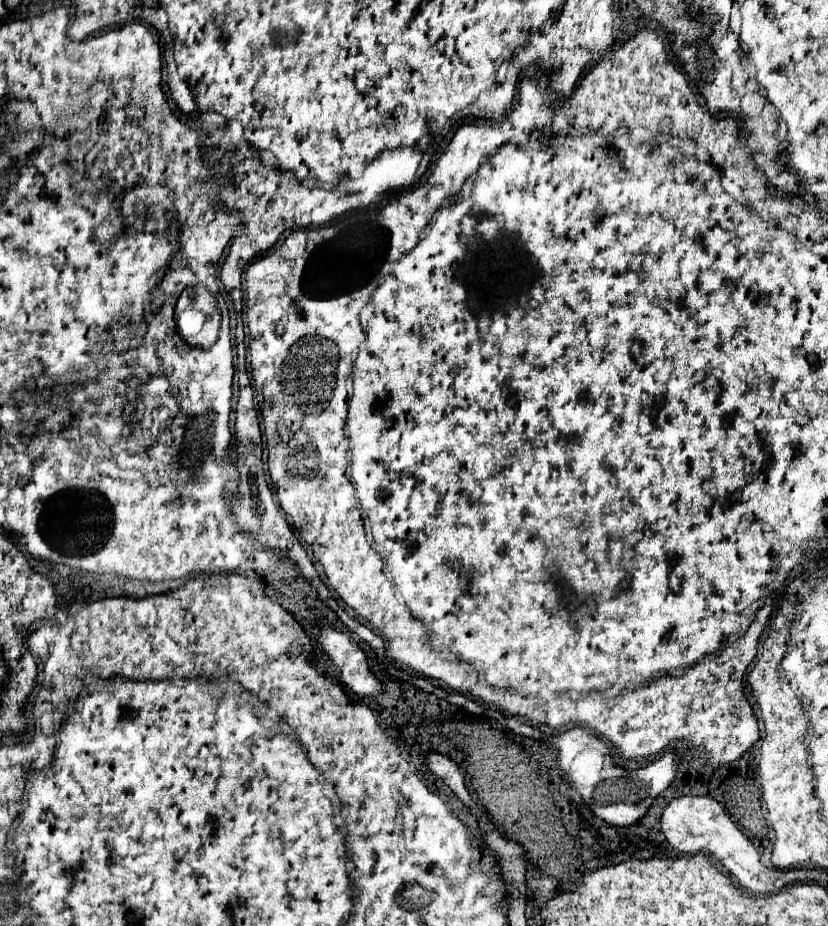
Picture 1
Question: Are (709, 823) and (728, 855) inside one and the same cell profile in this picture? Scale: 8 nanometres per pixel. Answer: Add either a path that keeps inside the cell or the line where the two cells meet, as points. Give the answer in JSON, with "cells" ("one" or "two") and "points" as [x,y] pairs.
{"cells":"one","points":[[716,840]]}

